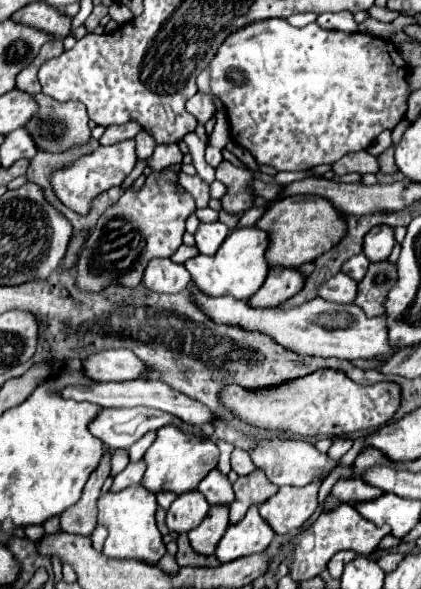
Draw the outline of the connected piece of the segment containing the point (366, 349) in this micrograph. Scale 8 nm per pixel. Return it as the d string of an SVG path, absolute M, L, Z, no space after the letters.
M190 282L188 286L188 296L192 304L196 304L206 316L210 316L218 324L228 324L228 326L240 326L246 332L260 332L286 350L298 354L298 356L314 356L314 358L374 358L376 354L386 354L390 356L390 344L388 344L388 334L386 334L386 318L376 316L376 318L366 318L362 310L354 304L342 306L334 304L322 298L314 298L310 302L304 302L294 308L252 308L246 300L236 300L236 298L206 298L206 294L200 294L200 290Z

